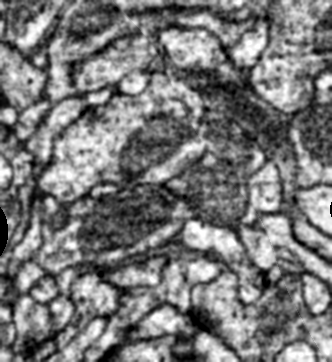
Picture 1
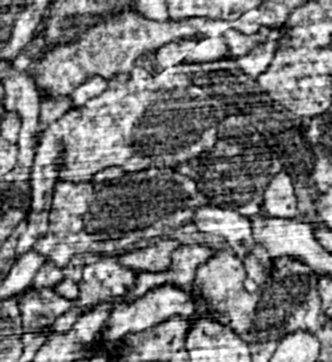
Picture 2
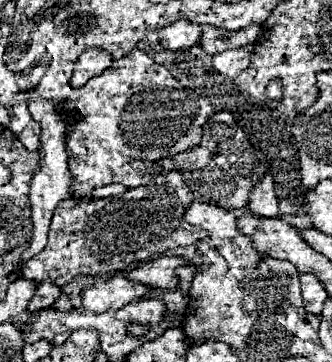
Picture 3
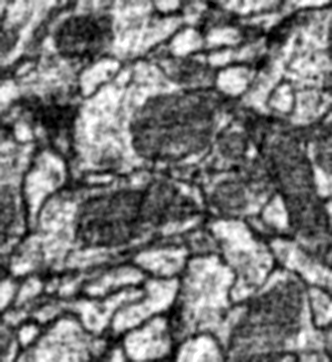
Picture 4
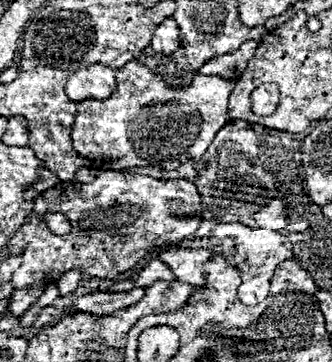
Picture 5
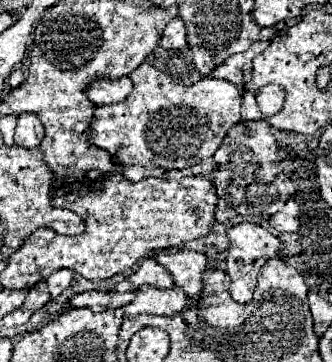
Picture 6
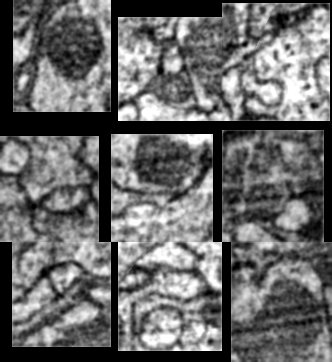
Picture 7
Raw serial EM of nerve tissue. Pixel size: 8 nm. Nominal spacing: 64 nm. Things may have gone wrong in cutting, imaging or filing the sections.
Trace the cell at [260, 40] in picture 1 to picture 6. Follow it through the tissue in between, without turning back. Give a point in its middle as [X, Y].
[163, 124]

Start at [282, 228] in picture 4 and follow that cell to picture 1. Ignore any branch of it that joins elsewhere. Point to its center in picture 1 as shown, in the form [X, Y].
[265, 187]

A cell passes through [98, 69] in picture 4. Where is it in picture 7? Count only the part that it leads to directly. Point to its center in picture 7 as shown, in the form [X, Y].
[124, 116]

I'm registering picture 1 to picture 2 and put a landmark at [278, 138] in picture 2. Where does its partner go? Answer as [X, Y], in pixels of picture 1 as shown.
[263, 135]

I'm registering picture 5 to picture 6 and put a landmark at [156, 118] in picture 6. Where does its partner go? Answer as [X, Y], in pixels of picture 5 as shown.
[145, 118]

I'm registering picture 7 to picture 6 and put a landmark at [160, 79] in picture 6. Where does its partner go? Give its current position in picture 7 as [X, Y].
[161, 106]

